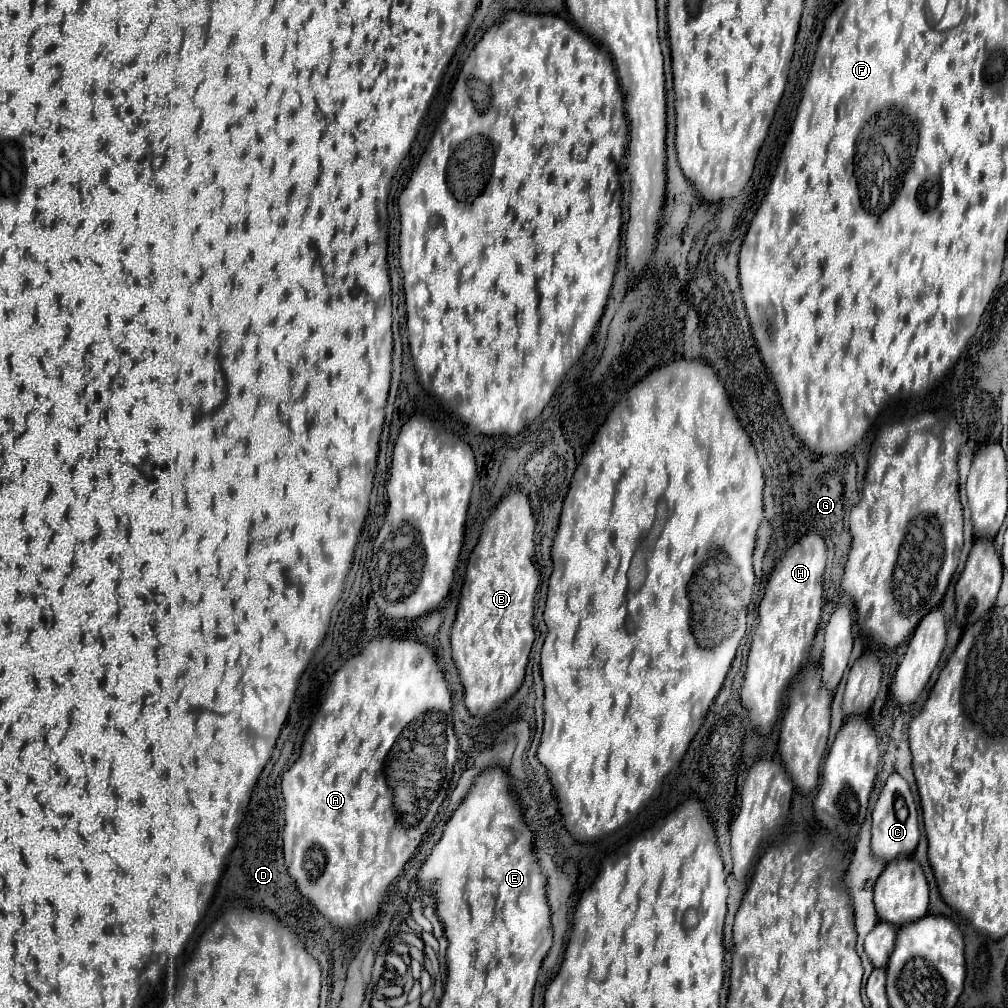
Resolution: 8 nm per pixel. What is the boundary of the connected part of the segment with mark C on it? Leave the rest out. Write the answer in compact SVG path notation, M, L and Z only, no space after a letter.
M892 773L886 785L882 787L872 811L872 853L874 857L882 857L886 861L892 861L900 855L908 857L914 853L918 839L920 839L920 829L918 829L918 811L914 797L910 793L908 783L898 773Z

